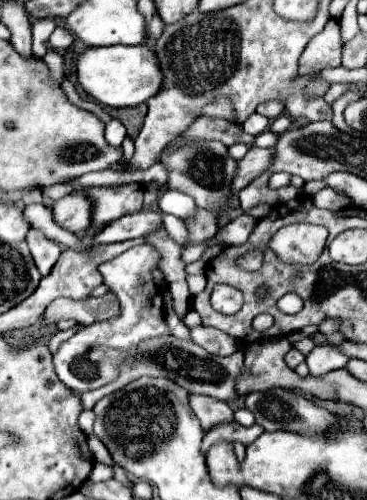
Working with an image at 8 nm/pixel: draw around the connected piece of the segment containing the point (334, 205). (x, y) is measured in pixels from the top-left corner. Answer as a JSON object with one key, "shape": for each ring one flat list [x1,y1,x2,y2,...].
{"shape":[[324,187,322,191,318,191,314,197,310,197,314,205,318,205,320,209,330,209,330,211,338,211,342,207,348,205,348,199,338,197,330,187]]}

